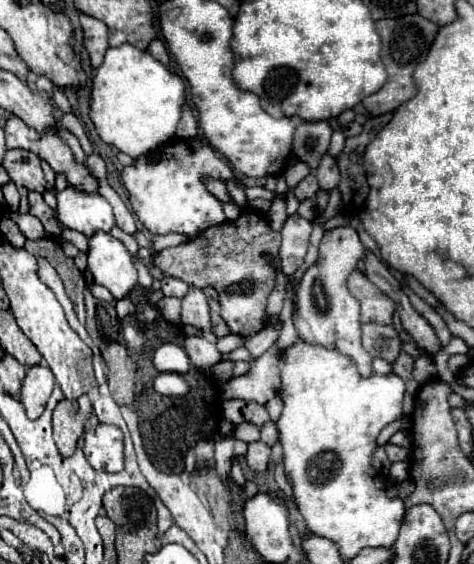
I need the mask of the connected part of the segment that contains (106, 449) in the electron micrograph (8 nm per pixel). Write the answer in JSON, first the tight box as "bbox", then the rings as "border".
{"bbox":[83,423,123,473],"border":[[[99,423],[85,433],[83,453],[95,471],[119,473],[123,469],[123,433],[113,425]]]}

